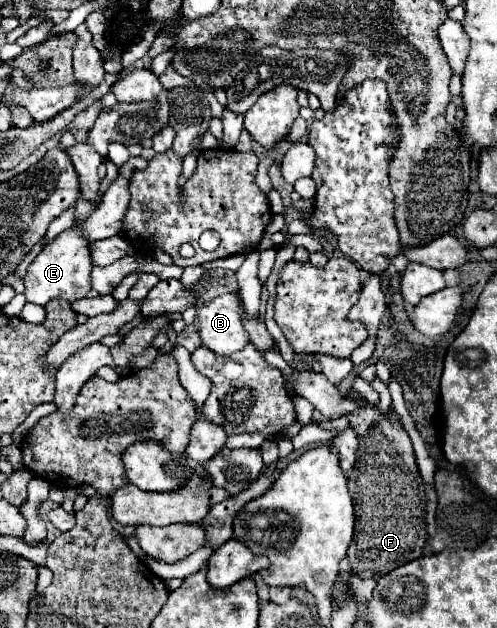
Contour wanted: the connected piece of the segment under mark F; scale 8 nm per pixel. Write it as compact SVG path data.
M354 389L346 393L346 399L358 399L358 403L362 403L358 411L346 415L360 441L358 459L348 473L348 489L354 503L356 525L346 557L352 573L362 579L372 579L424 555L428 497L416 465L412 441L394 407L390 407L388 413L382 413L378 405L368 403Z

